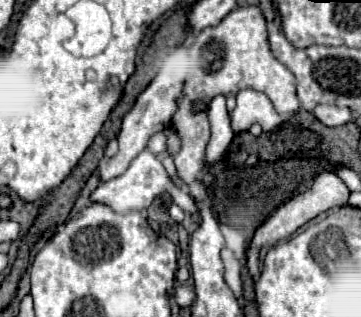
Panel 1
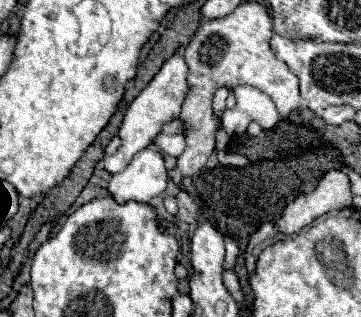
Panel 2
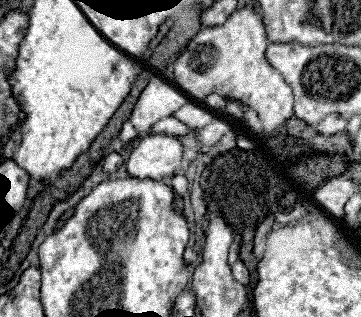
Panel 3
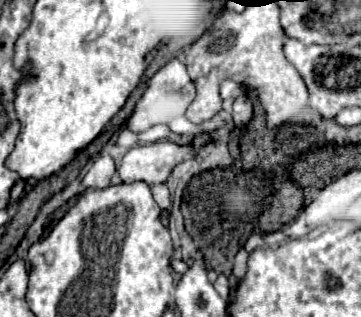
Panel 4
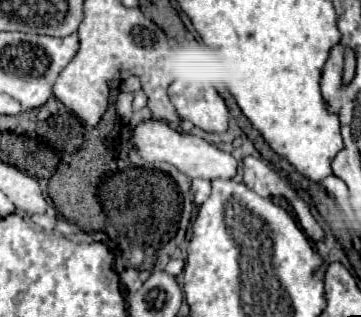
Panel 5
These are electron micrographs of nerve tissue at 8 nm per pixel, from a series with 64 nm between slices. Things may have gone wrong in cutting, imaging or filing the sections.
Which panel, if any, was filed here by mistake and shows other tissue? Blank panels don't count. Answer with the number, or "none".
none

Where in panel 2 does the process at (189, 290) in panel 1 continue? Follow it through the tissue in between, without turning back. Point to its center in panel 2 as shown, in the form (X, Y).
(182, 305)

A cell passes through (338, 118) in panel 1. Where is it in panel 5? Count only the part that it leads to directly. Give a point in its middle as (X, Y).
(6, 105)

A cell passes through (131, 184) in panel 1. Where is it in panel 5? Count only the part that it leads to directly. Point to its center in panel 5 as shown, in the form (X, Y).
(156, 142)

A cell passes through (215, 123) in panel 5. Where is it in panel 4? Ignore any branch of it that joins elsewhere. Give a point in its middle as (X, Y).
(170, 92)

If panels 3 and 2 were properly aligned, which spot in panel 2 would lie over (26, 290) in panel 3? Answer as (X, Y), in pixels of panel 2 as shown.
(18, 300)

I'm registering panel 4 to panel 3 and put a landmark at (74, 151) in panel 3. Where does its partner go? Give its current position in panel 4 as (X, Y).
(62, 161)

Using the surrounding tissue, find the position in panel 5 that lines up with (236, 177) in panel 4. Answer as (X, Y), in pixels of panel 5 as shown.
(123, 174)

